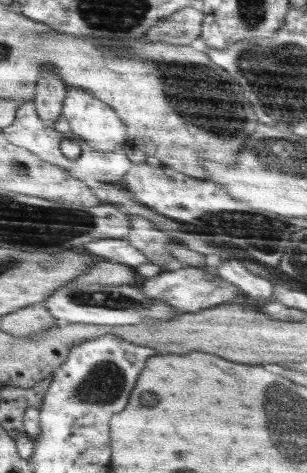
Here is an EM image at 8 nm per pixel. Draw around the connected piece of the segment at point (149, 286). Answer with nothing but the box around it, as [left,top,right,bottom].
[140,268,239,313]

